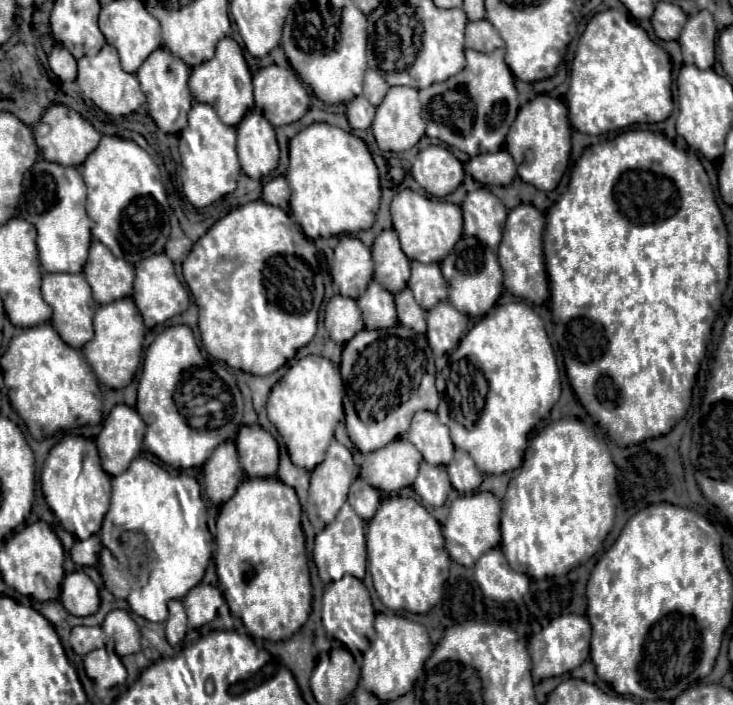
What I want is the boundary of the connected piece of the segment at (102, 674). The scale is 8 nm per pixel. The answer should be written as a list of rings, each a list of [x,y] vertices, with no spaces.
[[[104,648],[89,652],[83,664],[85,664],[87,676],[98,687],[109,689],[126,681],[127,671],[121,658]]]

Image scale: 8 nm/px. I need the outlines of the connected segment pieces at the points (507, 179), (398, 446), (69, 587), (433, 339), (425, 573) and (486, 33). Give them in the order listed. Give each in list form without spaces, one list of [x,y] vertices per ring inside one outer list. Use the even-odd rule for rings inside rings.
[[[499,150],[495,154],[481,154],[471,158],[465,164],[465,170],[481,184],[497,184],[509,186],[515,178],[515,162],[507,150]]]
[[[395,440],[375,452],[369,452],[363,462],[363,478],[383,492],[411,486],[423,456],[409,440]]]
[[[71,572],[63,580],[61,604],[73,616],[91,616],[99,608],[99,592],[85,572]]]
[[[439,302],[427,312],[427,340],[435,356],[457,348],[461,334],[467,330],[467,316],[449,302]]]
[[[397,496],[381,502],[375,518],[371,518],[371,522],[367,524],[367,558],[369,558],[369,572],[373,576],[373,586],[387,608],[425,614],[441,600],[445,580],[449,578],[451,560],[443,544],[439,522],[417,500]]]
[[[477,20],[469,22],[465,28],[465,46],[483,54],[491,54],[493,50],[503,48],[503,38],[495,30],[495,26],[491,26],[491,22]]]

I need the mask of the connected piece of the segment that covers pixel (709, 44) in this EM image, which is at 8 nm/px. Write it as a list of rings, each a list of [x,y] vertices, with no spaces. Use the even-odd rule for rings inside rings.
[[[701,10],[695,16],[689,16],[681,36],[681,52],[685,64],[695,64],[701,70],[707,70],[715,62],[715,22],[707,10]]]

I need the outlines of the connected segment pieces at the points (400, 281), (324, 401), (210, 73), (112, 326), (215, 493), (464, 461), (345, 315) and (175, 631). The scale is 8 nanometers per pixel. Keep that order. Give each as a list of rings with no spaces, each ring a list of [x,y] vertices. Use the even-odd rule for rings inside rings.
[[[383,230],[373,244],[373,262],[375,262],[375,274],[373,280],[377,280],[381,286],[385,286],[391,294],[397,294],[403,290],[411,276],[411,260],[403,254],[399,236],[395,230]]]
[[[305,356],[273,386],[267,402],[267,416],[277,428],[289,458],[295,466],[313,470],[325,458],[325,450],[333,440],[335,426],[343,420],[345,388],[339,368],[323,356]]]
[[[233,38],[219,40],[215,56],[193,68],[191,78],[189,78],[189,88],[191,88],[191,94],[195,96],[195,100],[211,104],[227,126],[237,126],[243,120],[243,116],[253,108],[251,72],[243,58],[241,46]]]
[[[121,298],[111,304],[99,306],[93,318],[95,336],[91,342],[85,344],[83,354],[93,368],[97,380],[109,388],[125,388],[131,384],[143,354],[143,318],[139,318],[139,310],[133,302],[133,298]]]
[[[227,440],[221,442],[211,458],[203,466],[203,480],[205,480],[205,494],[213,504],[223,504],[235,494],[239,482],[243,480],[243,470],[239,466],[235,442]]]
[[[455,450],[455,458],[453,458],[453,462],[447,464],[446,470],[453,488],[459,494],[469,494],[469,492],[477,490],[479,484],[483,482],[483,474],[471,462],[471,456],[463,450]]]
[[[333,296],[325,308],[325,328],[337,344],[349,342],[359,330],[363,330],[363,318],[353,298]]]
[[[179,600],[169,602],[169,618],[165,628],[169,644],[177,646],[185,638],[185,632],[187,632],[187,614],[183,610],[183,604]]]

